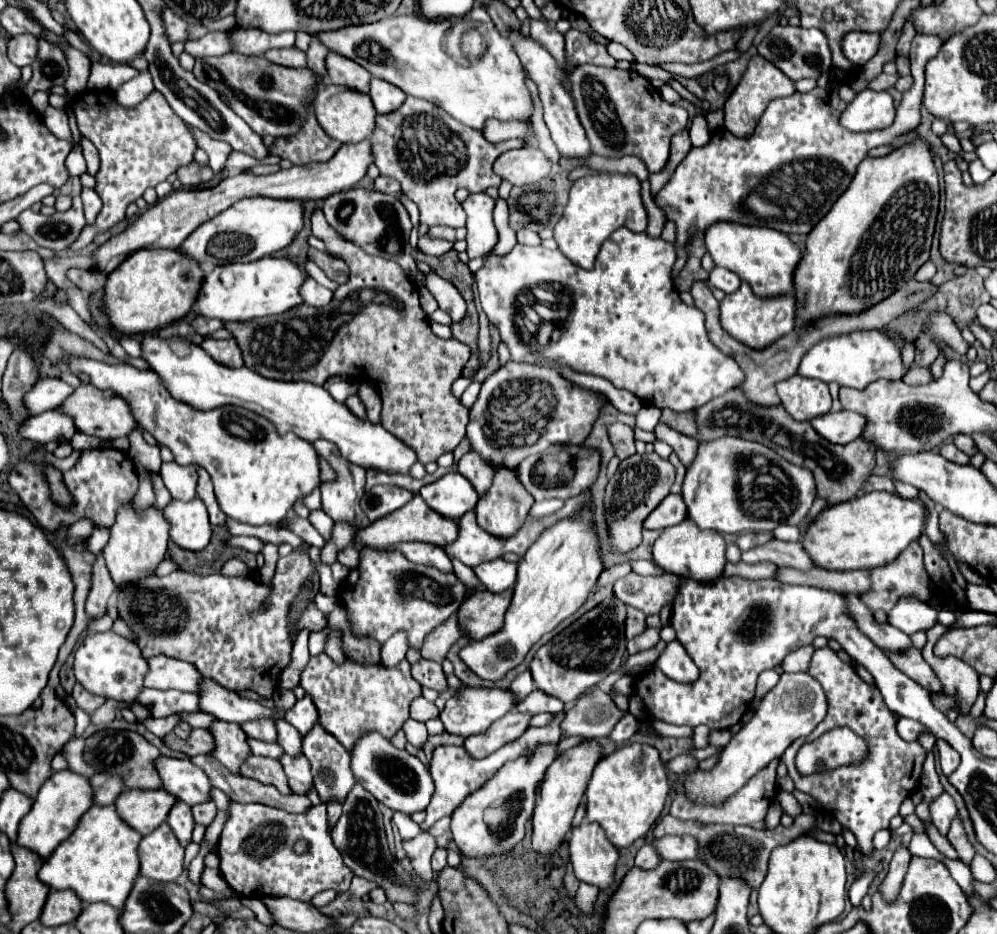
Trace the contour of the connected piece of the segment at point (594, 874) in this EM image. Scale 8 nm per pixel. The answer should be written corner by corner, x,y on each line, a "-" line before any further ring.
582,822
572,830
568,844
570,862
578,880
598,888
608,888
612,884
618,848
606,838
602,826
594,822

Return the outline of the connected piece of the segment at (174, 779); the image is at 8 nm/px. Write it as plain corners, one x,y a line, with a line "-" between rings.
158,756
154,760
154,766
160,774
162,788
176,796
178,800
184,800
188,806
200,804
210,800
210,780
204,774
202,768
194,766
188,758
166,758

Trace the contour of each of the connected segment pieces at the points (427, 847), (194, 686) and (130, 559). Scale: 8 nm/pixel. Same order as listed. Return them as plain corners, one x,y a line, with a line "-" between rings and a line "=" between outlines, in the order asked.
420,832
416,838
402,840
404,850
408,852
408,858
412,862
412,868
422,876
422,878
432,878
432,868
430,868
430,858
432,852
436,850
436,840
428,832
=
152,656
148,664
150,672
144,678
144,686
154,690
176,688
182,692
200,692
200,684
206,678
194,664
168,656
=
128,502
124,508
120,508
120,516
116,516
116,522
110,528
110,542
104,548
104,560
116,584
116,590
136,580
154,576
158,564
166,558
168,540
168,522
156,506
150,506
142,512
134,512

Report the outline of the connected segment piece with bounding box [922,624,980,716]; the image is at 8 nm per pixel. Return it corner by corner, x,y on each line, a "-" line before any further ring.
936,624
934,628
928,630
928,642
922,648
922,656
932,666
938,680
942,682
942,692
956,700
958,714
968,716
970,708
976,702
978,692
980,692
978,674
970,666
966,666
962,660
950,660
948,656
946,658
934,656
932,648
944,632
946,632
946,626
942,626
942,624

